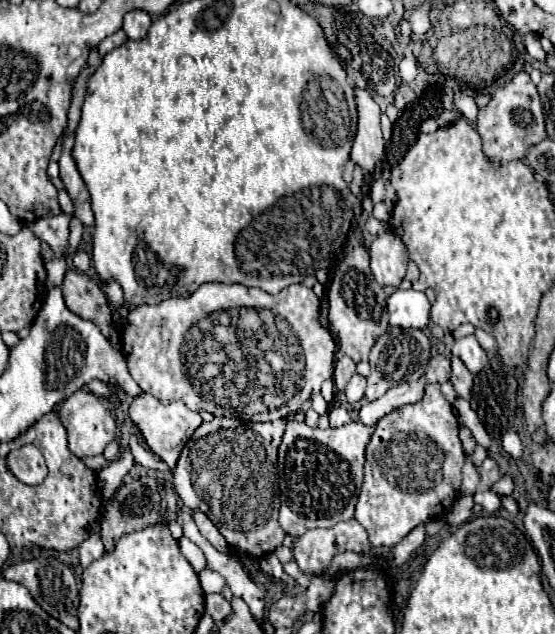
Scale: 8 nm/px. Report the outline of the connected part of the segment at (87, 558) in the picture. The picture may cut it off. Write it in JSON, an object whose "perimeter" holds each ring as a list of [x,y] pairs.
{"perimeter":[[[93,526],[89,530],[89,536],[79,544],[79,554],[81,554],[81,566],[87,568],[93,560],[99,560],[105,554],[105,546],[99,536],[99,526]]]}

